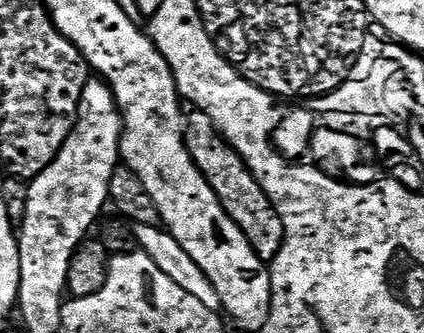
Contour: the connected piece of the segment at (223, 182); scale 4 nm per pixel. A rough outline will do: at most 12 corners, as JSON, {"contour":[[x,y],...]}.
{"contour":[[186,112],[189,157],[253,253],[270,265],[285,225],[213,125]]}

